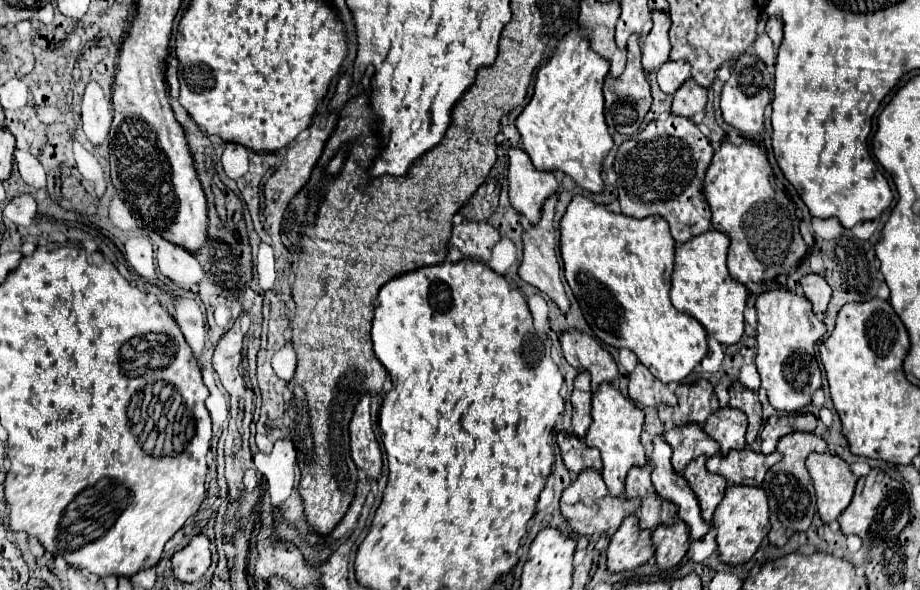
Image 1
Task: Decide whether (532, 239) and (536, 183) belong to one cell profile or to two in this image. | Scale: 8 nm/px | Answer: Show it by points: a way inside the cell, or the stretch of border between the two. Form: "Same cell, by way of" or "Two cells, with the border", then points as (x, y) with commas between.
Two cells, with the border (532, 225), (537, 225), (541, 221), (542, 211), (545, 202), (551, 196), (558, 195)

